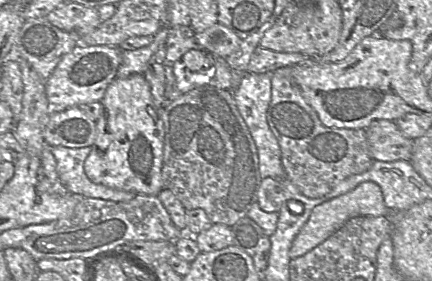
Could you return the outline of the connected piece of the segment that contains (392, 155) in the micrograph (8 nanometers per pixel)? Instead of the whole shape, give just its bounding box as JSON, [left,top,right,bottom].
[365,120,413,161]

